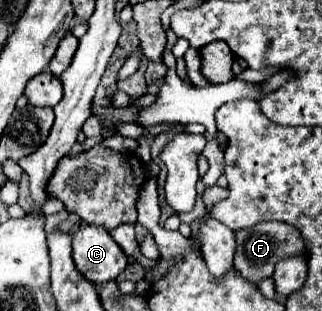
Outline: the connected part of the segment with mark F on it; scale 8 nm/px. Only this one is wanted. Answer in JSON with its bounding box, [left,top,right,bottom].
[235,222,305,284]

